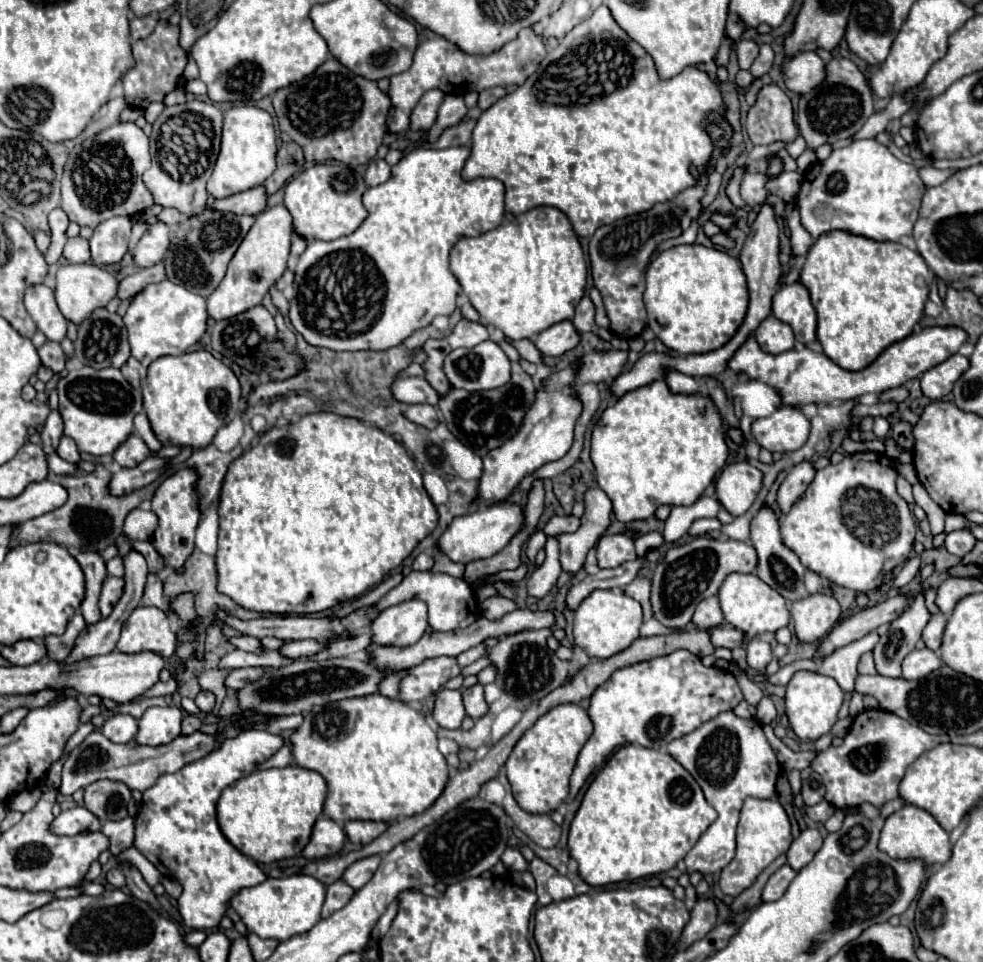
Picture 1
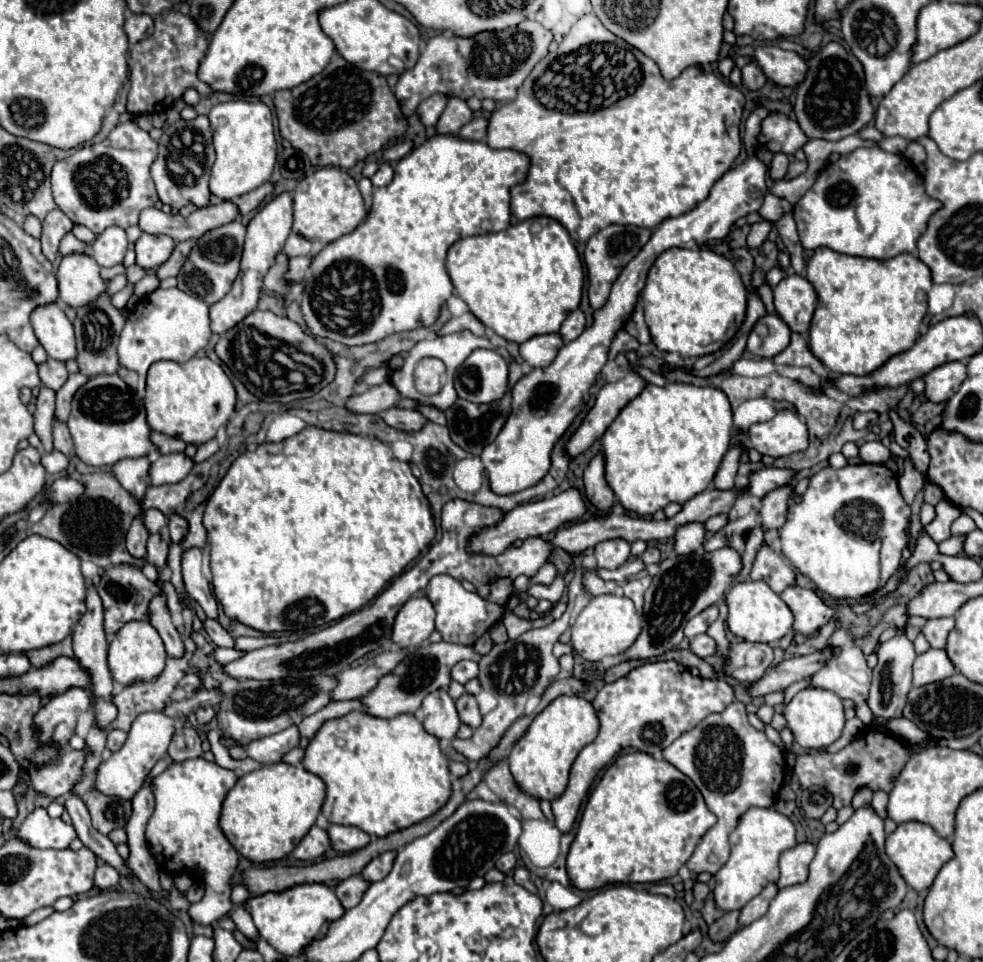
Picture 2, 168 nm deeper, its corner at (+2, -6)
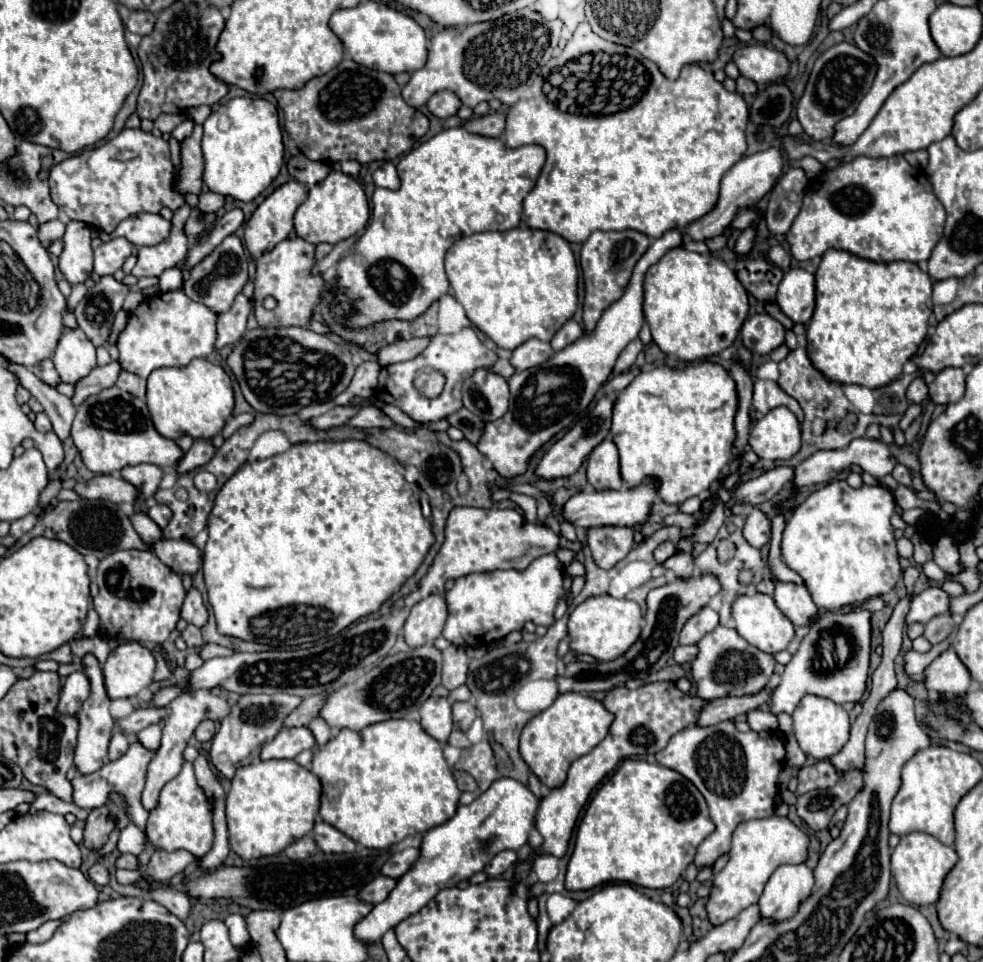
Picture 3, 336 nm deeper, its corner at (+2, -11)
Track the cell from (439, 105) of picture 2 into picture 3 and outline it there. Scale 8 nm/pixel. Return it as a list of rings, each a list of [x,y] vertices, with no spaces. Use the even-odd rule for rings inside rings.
[[[440,91],[440,93],[434,93],[428,101],[428,109],[432,115],[440,117],[440,119],[446,119],[446,117],[452,117],[458,113],[458,109],[462,107],[462,101],[456,97],[456,93],[452,91]]]

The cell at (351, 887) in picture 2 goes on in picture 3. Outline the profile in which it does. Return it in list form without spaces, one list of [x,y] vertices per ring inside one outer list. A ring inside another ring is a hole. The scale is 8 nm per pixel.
[[[380,875],[380,877],[376,877],[372,883],[368,883],[360,893],[358,893],[358,897],[362,899],[362,901],[368,901],[368,903],[380,903],[380,901],[384,901],[386,897],[388,897],[388,893],[396,887],[396,881],[398,879],[392,879],[392,877],[384,877],[384,875]]]

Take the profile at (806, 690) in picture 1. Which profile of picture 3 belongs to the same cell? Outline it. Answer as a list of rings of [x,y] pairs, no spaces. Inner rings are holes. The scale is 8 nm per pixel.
[[[808,695],[800,701],[800,705],[796,707],[796,711],[792,713],[794,719],[794,735],[798,739],[800,749],[806,755],[812,755],[814,759],[830,759],[832,755],[836,755],[848,741],[850,735],[850,719],[848,719],[848,711],[834,703],[828,701],[824,697],[816,697],[816,695]]]

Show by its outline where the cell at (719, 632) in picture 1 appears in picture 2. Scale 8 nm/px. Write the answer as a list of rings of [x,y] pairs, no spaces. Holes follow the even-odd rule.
[[[700,634],[700,636],[696,636],[692,642],[690,642],[690,650],[694,652],[694,654],[698,654],[700,658],[708,658],[708,656],[712,656],[714,652],[716,652],[716,642],[714,642],[714,638],[710,638],[708,634]]]

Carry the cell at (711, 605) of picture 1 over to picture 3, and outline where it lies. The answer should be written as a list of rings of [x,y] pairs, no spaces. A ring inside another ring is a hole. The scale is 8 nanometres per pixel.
[[[710,607],[700,609],[686,621],[684,629],[680,631],[680,645],[696,645],[716,625],[718,625],[718,613]]]

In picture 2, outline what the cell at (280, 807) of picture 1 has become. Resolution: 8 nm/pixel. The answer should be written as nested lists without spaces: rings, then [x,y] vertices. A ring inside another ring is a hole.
[[[284,762],[262,766],[260,770],[238,778],[234,788],[228,790],[222,802],[220,828],[236,852],[246,860],[256,864],[280,860],[288,856],[306,836],[308,828],[312,828],[324,796],[324,782],[302,766],[290,766]]]

